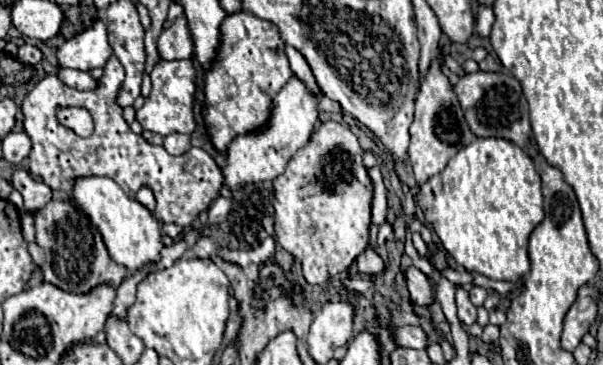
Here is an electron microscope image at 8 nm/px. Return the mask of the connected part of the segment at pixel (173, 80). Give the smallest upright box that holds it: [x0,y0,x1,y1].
[141,59,197,137]

